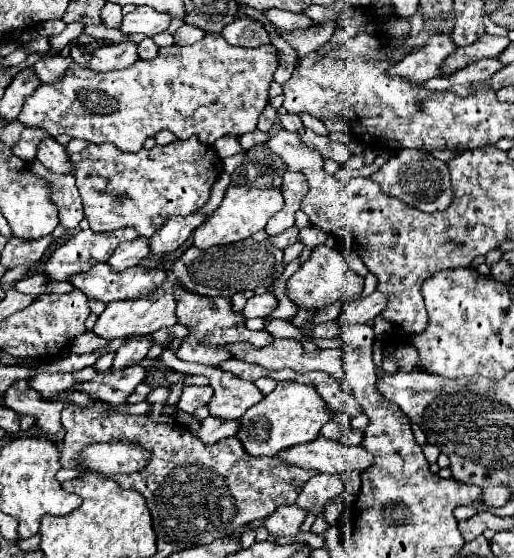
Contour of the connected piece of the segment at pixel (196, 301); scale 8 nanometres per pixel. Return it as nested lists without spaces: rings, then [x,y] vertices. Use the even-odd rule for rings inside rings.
[[[177,287],[175,291],[177,291],[175,297],[177,297],[179,323],[185,325],[191,331],[189,337],[183,339],[181,349],[177,351],[177,357],[181,361],[191,361],[191,363],[217,367],[221,361],[231,359],[231,355],[223,349],[223,345],[227,345],[227,343],[249,341],[255,347],[263,347],[263,345],[269,345],[273,341],[273,337],[267,331],[249,331],[245,327],[245,319],[241,315],[233,313],[231,303],[229,303],[227,297],[199,297],[199,295],[189,293],[181,287]]]

